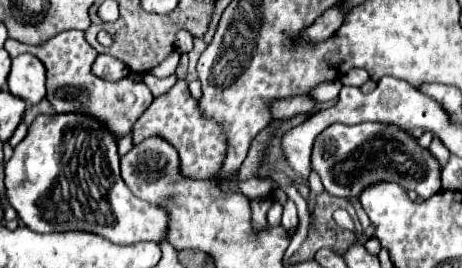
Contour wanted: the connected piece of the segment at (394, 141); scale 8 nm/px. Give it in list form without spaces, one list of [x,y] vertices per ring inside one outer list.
[[[335,123],[317,137],[317,143],[313,145],[311,165],[321,175],[325,191],[335,197],[359,197],[369,185],[383,181],[397,183],[405,191],[417,191],[423,199],[441,191],[439,161],[429,153],[429,149],[423,149],[409,131],[399,129],[397,125]]]

